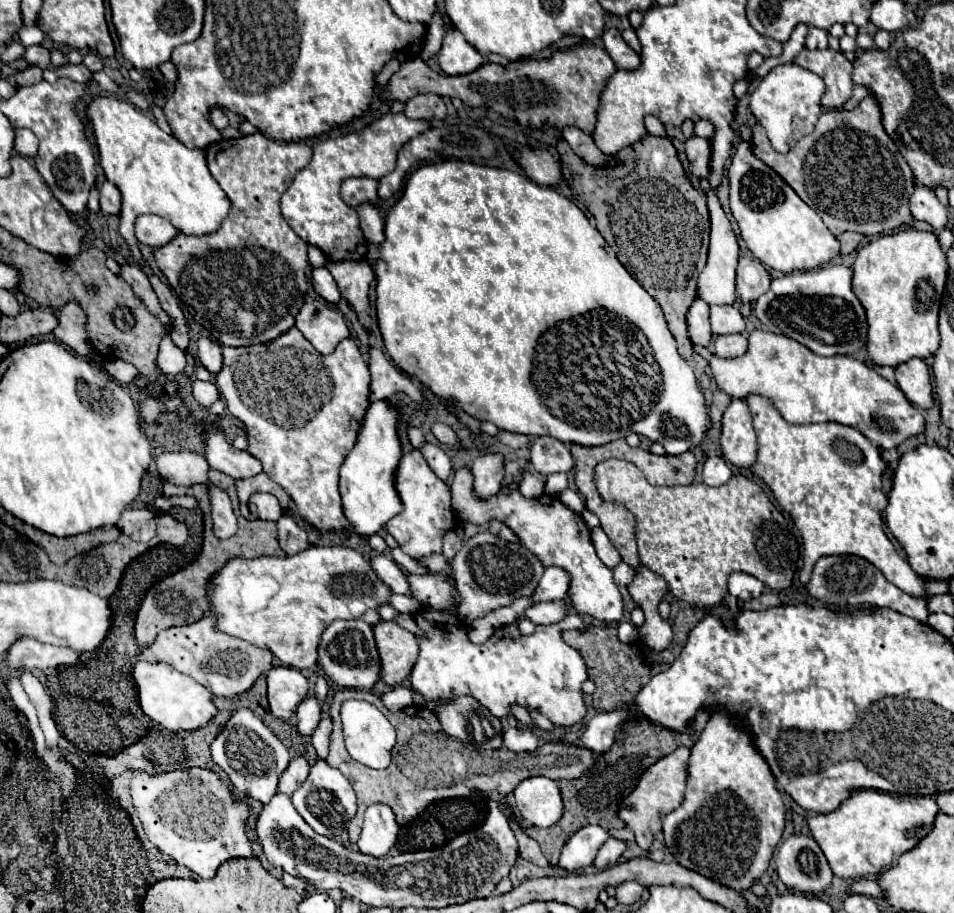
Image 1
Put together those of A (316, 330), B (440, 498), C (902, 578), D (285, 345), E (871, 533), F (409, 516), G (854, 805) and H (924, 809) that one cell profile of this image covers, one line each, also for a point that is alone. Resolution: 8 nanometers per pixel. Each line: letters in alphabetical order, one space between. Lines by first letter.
A
B F
C E
D
G H

